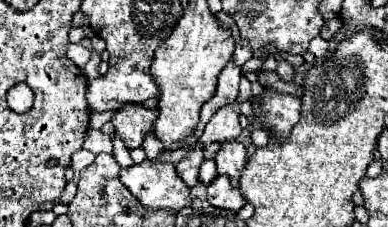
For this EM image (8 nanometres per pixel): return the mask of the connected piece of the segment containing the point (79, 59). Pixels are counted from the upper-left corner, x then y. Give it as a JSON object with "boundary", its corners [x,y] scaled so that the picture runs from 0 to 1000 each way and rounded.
{"boundary":[[[180,189],[180,207],[175,207],[175,260],[186,260],[191,278],[201,278],[206,295],[216,295],[227,278],[227,260],[232,260],[232,225],[222,207],[211,207],[206,189],[201,198]]]}

